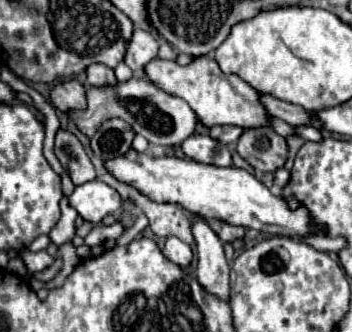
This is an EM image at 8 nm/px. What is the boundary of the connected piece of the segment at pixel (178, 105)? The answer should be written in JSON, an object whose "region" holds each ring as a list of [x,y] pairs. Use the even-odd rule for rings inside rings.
{"region":[[[133,75],[129,81],[123,81],[117,85],[105,85],[105,87],[89,87],[87,85],[85,97],[87,97],[87,107],[67,111],[67,115],[77,125],[77,129],[81,133],[85,133],[87,137],[93,137],[103,121],[107,121],[111,117],[119,117],[119,119],[127,121],[135,129],[135,133],[143,135],[149,143],[179,145],[189,135],[193,135],[195,125],[197,125],[195,113],[183,99],[157,89],[143,75]]]}

